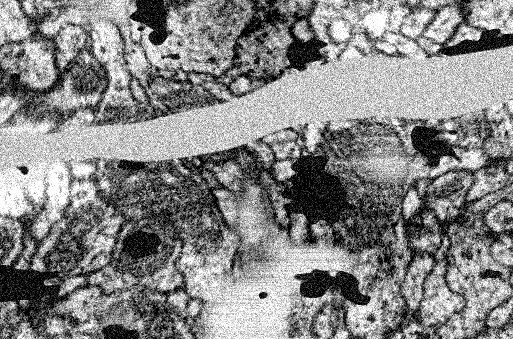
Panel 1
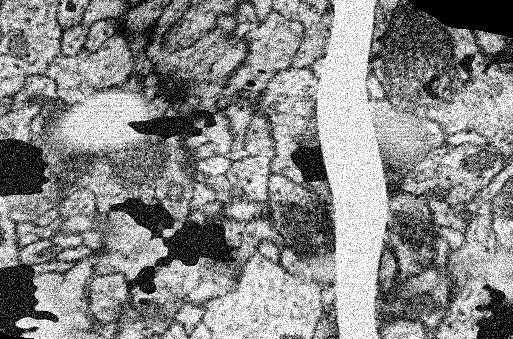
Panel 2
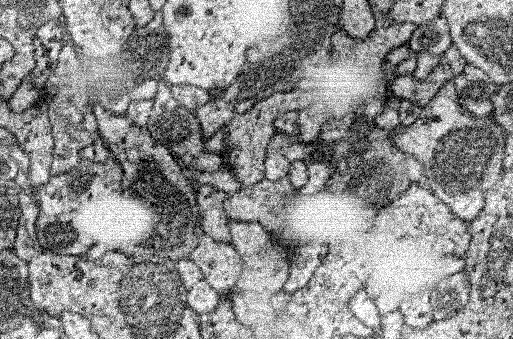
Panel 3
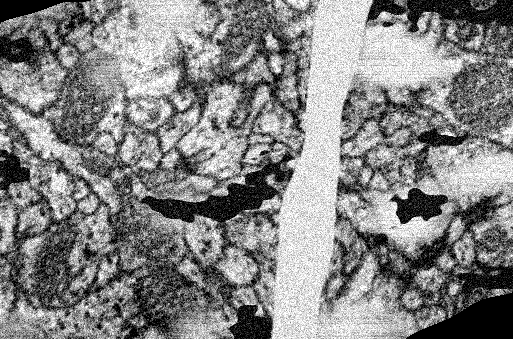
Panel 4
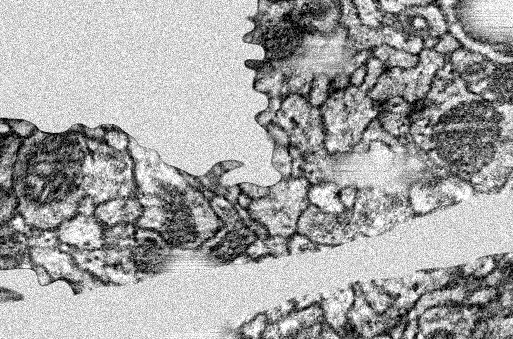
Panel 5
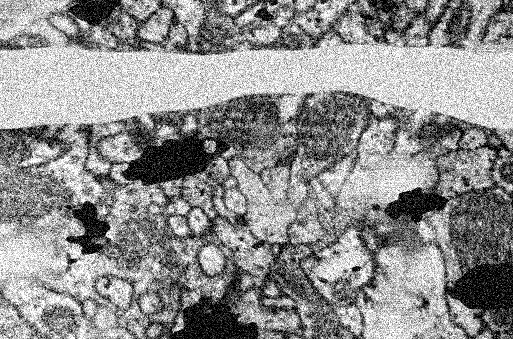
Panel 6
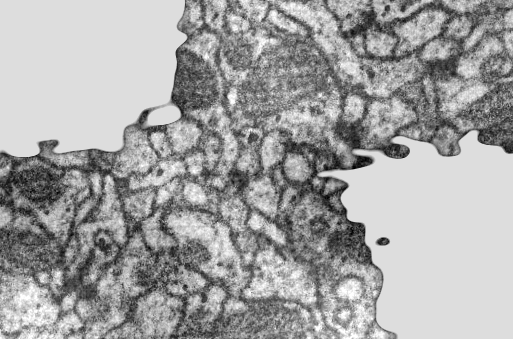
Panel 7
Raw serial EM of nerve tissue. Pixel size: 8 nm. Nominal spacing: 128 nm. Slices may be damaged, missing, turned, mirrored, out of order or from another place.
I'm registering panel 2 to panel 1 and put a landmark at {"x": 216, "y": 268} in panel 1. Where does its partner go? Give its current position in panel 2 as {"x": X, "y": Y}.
{"x": 290, "y": 101}

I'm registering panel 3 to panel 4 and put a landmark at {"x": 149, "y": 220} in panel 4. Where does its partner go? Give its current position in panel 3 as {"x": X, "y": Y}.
{"x": 172, "y": 207}

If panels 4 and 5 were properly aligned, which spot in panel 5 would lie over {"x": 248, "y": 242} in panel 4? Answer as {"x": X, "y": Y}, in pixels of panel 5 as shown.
{"x": 256, "y": 250}

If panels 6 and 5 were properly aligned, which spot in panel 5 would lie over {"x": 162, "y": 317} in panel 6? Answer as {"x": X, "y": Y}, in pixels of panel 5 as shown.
{"x": 342, "y": 324}

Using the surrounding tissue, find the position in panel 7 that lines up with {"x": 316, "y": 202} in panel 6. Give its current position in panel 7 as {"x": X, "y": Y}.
{"x": 200, "y": 152}

